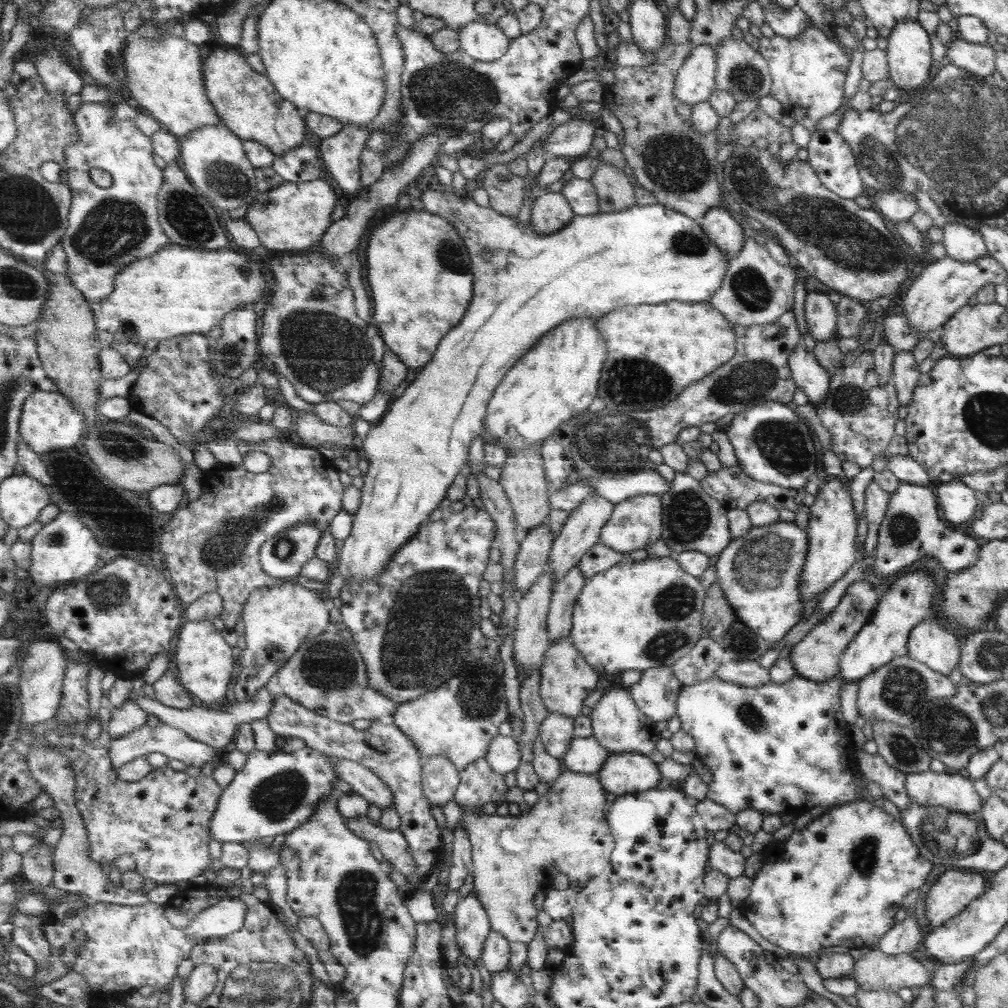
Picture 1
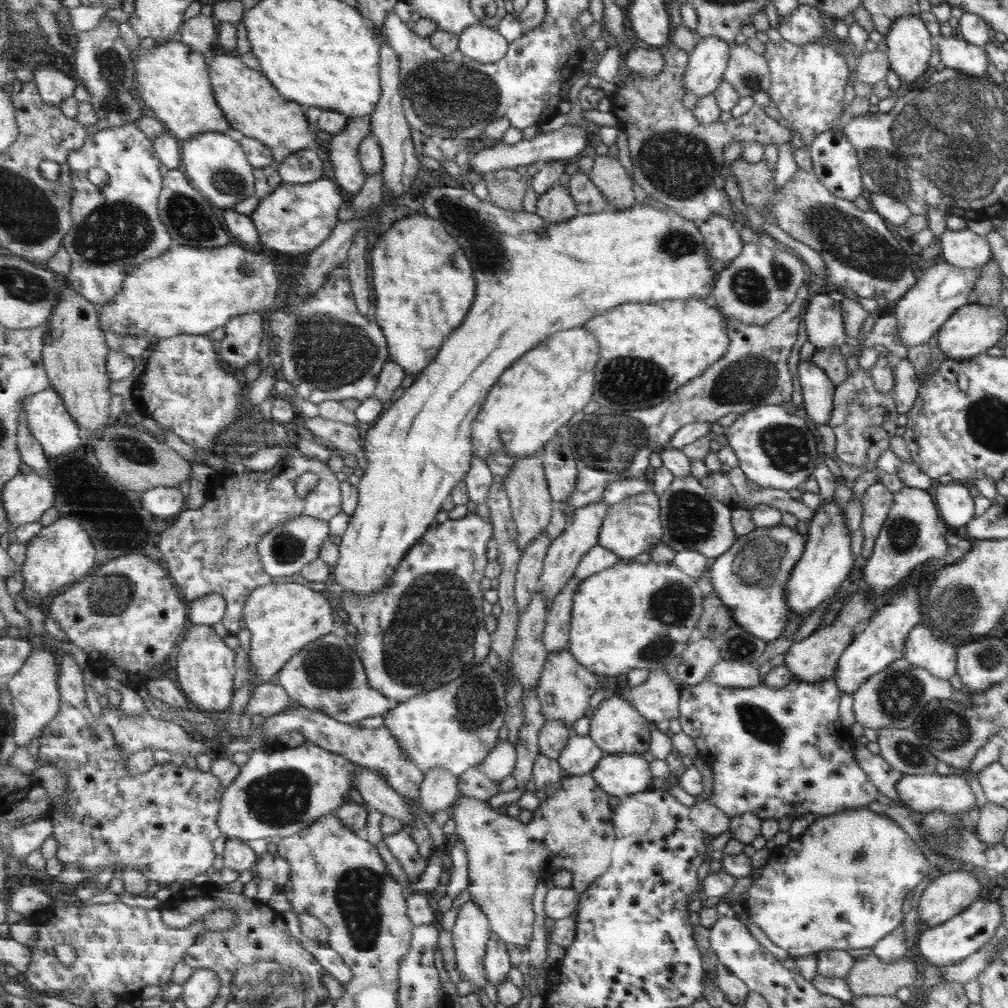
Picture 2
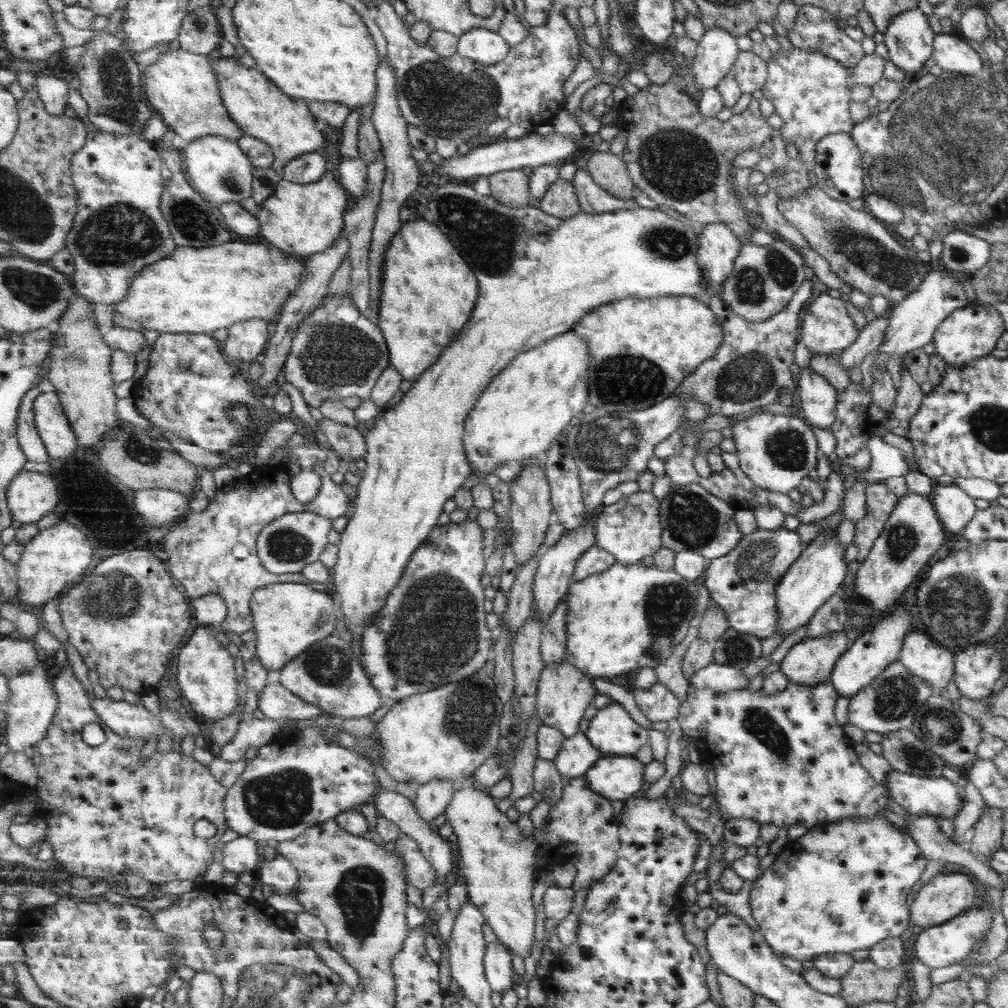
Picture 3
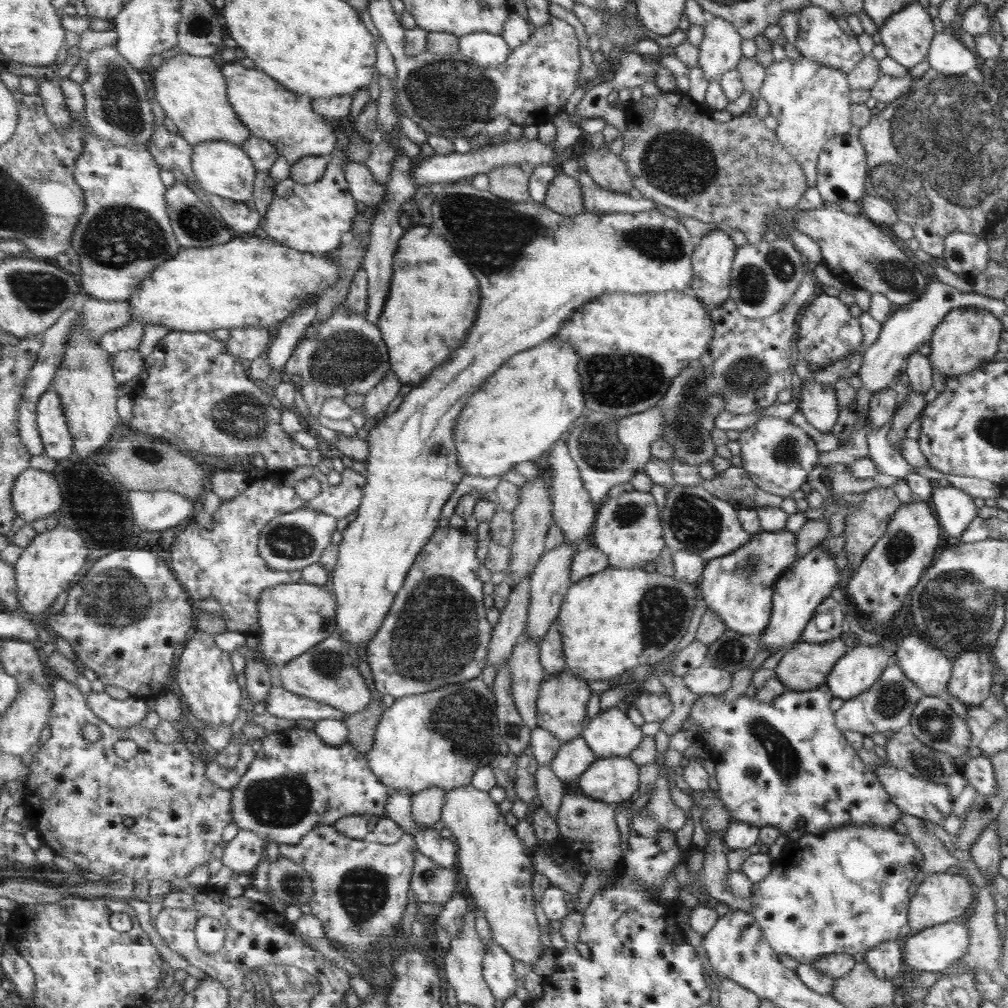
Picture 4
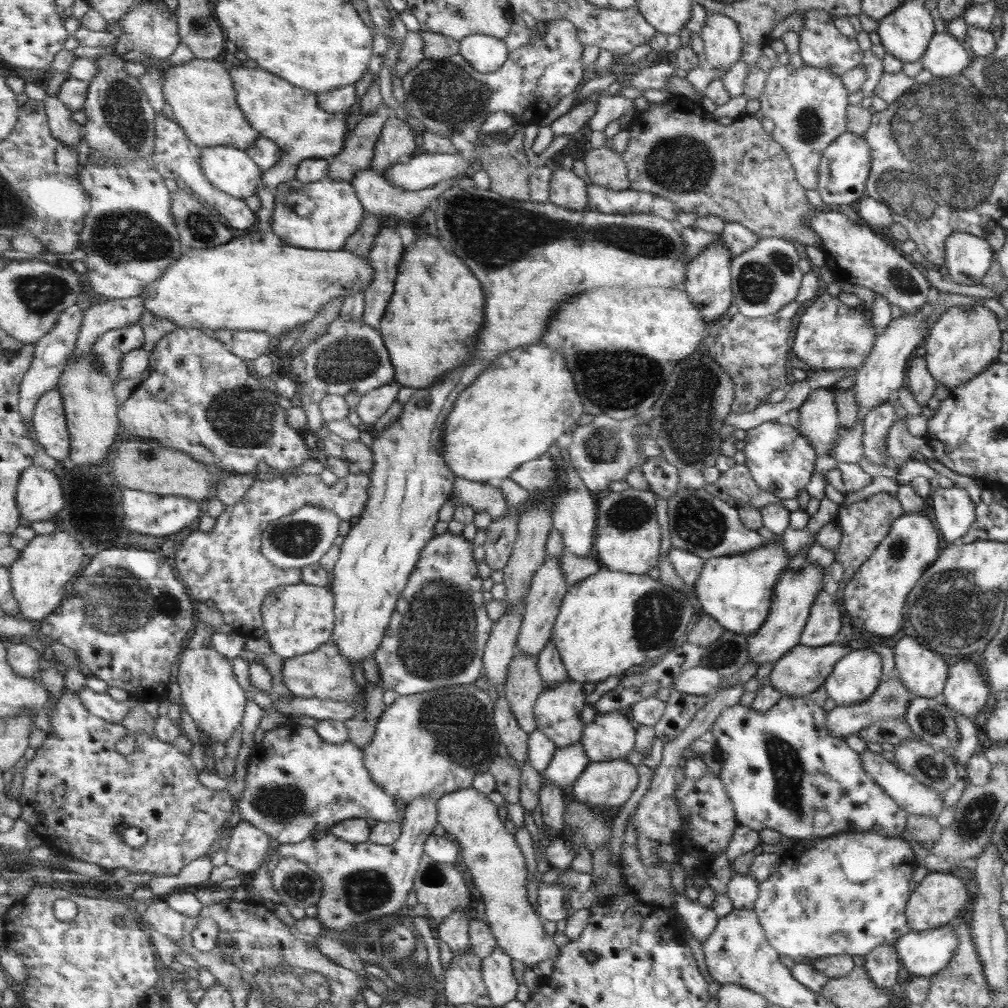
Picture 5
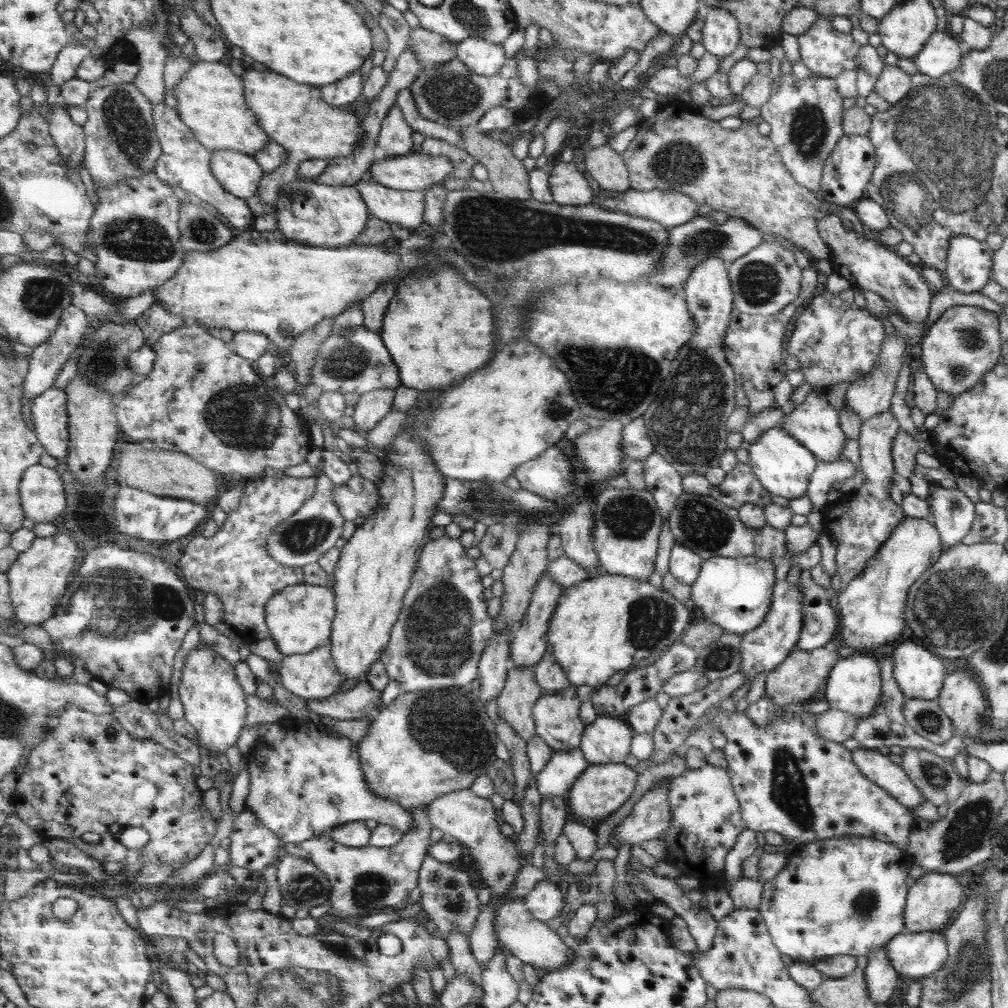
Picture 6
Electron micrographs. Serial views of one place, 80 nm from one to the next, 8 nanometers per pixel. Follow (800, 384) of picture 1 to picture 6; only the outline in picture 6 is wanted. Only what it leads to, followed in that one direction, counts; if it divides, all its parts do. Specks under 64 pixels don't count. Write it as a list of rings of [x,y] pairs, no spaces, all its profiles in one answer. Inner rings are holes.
[[[811,390],[800,405],[796,405],[788,416],[783,417],[779,428],[787,432],[807,452],[811,452],[815,460],[833,462],[841,459],[841,450],[846,438],[840,430],[837,412],[825,399],[825,391]]]

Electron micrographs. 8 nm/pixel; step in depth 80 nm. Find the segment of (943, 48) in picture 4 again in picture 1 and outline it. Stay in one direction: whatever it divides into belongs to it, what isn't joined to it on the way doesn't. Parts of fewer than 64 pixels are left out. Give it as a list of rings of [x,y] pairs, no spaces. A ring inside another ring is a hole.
[[[954,36],[946,48],[945,56],[949,64],[981,79],[989,80],[995,71],[994,47],[988,44],[970,43]]]

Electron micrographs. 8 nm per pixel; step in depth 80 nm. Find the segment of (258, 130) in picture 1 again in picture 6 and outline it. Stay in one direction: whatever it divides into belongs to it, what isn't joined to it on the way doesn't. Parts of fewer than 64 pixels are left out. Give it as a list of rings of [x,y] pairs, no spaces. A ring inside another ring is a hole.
[[[246,67],[242,76],[246,87],[246,101],[258,116],[259,124],[271,140],[288,150],[288,159],[276,171],[265,173],[258,194],[260,200],[273,207],[285,185],[301,176],[299,166],[304,160],[334,159],[354,155],[362,143],[364,128],[350,107],[331,106],[326,103],[321,88],[301,84],[274,71],[257,72]]]

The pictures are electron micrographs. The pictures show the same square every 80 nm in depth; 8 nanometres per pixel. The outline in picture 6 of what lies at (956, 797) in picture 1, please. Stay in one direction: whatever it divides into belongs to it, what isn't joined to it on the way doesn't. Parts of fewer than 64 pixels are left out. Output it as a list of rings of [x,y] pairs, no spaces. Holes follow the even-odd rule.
[[[859,747],[850,752],[857,770],[913,812],[924,801],[919,789],[909,780],[903,769],[876,749]]]

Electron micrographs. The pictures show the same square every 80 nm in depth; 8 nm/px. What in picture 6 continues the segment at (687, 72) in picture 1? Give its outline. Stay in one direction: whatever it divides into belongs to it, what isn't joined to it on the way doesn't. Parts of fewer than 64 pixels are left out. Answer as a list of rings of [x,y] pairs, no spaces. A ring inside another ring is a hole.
[[[703,7],[701,44],[709,54],[723,60],[740,42],[737,21],[727,9]]]

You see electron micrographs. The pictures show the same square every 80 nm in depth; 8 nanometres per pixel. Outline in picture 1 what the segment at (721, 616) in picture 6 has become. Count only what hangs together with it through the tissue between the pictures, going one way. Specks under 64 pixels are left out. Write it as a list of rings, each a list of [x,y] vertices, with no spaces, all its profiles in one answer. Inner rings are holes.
[[[775,521],[767,526],[751,527],[743,536],[734,538],[714,559],[715,583],[725,595],[736,619],[759,638],[768,643],[781,640],[791,626],[798,622],[803,603],[798,593],[798,574],[802,570],[807,553],[807,535],[794,521]]]

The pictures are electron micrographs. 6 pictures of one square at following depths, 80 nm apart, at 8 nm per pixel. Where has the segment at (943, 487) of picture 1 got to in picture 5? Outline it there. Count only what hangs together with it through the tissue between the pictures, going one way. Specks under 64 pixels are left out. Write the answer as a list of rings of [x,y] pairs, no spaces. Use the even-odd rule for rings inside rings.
[[[934,485],[930,497],[941,541],[947,544],[958,543],[974,521],[974,504],[969,495],[959,488],[940,488]]]

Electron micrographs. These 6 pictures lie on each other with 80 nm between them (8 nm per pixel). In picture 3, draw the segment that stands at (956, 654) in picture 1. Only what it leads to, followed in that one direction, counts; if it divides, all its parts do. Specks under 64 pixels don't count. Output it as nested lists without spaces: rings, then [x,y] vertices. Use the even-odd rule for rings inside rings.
[[[921,630],[906,632],[898,661],[910,673],[923,679],[935,695],[942,694],[953,676],[953,654]]]

